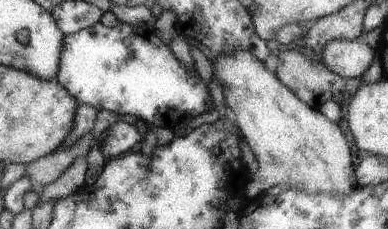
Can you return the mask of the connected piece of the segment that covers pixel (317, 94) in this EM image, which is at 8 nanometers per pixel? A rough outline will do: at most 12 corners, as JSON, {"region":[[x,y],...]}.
{"region":[[281,49],[276,75],[309,108],[359,89],[299,51]]}

